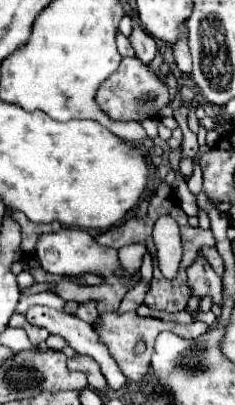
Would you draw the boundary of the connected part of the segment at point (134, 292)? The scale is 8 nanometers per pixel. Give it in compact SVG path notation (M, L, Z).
M139 280L139 282L137 282L137 284L135 284L127 294L125 294L125 298L123 298L121 306L119 306L119 312L137 310L137 308L139 308L139 304L145 300L147 292L149 292L149 282Z

